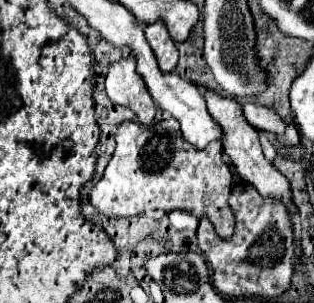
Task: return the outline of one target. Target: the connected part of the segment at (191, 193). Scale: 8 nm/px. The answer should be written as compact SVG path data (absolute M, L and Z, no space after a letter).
M167 117L159 123L149 125L149 127L125 121L117 131L117 149L115 149L111 161L107 163L103 177L89 189L89 203L99 213L103 213L107 217L117 217L117 219L119 217L135 217L135 215L141 215L151 209L163 211L163 213L171 213L177 209L187 211L199 219L207 217L213 223L215 233L221 239L229 239L233 235L233 225L235 225L233 211L227 205L227 199L231 195L231 187L233 187L231 171L221 159L221 145L219 143L211 143L203 151L197 151L187 141L183 141L181 131L179 131L179 123L175 123L173 117Z

